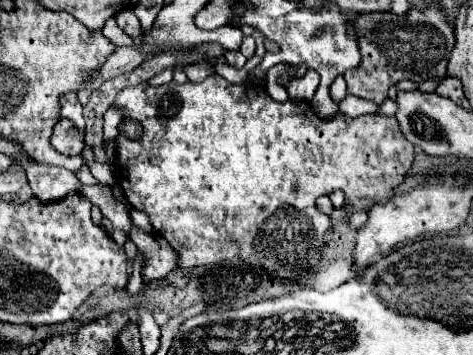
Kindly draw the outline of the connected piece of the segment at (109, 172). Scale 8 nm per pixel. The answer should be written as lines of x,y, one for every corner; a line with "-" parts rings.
89,162
87,164
91,174
101,182
101,184
107,184
107,186
113,186
117,182
115,178
115,168
113,166
107,166
107,164
97,164
97,162

